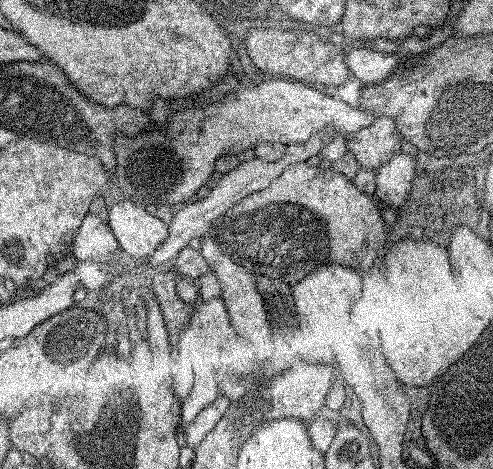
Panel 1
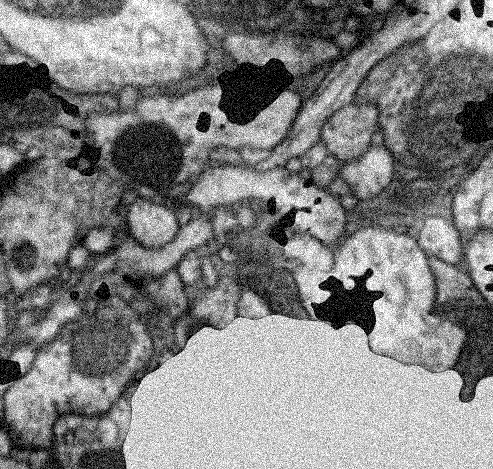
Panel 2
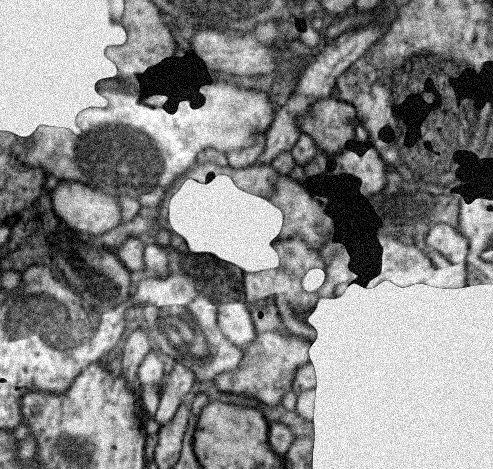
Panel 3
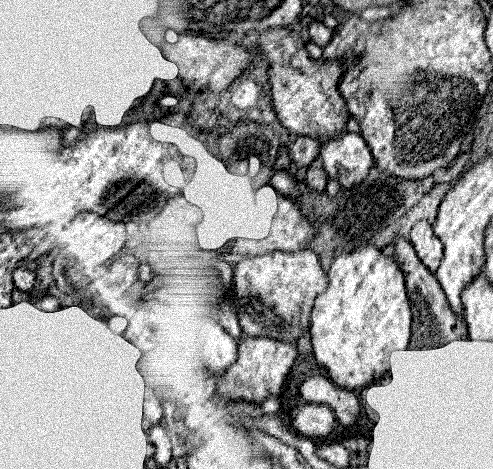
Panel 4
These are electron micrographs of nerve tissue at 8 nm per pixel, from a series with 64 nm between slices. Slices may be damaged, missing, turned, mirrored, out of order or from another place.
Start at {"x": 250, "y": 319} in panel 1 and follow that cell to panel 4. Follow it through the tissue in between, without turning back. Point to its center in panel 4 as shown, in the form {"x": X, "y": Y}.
{"x": 216, "y": 350}

